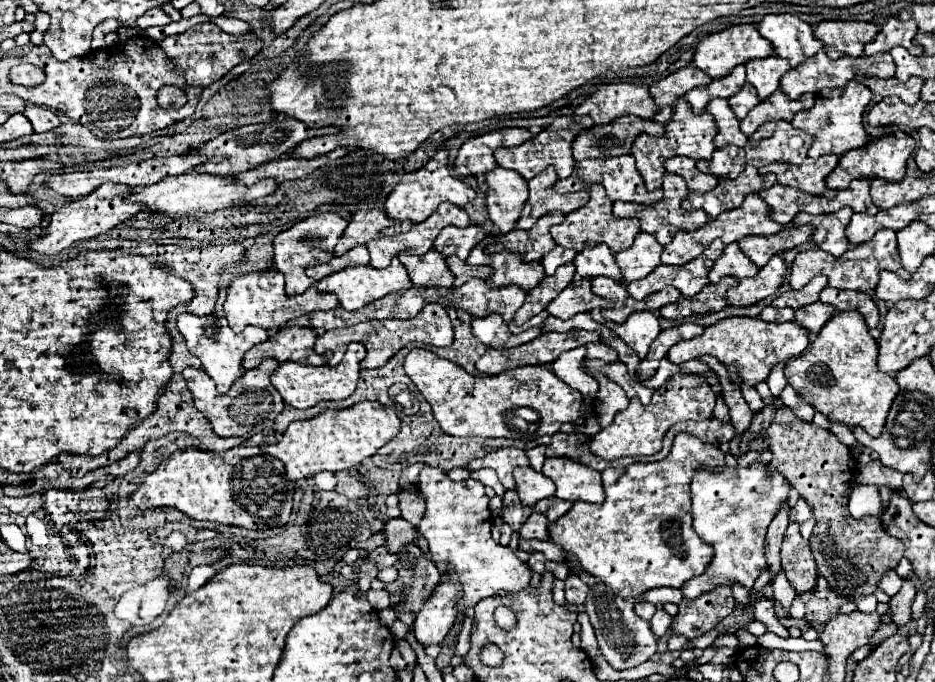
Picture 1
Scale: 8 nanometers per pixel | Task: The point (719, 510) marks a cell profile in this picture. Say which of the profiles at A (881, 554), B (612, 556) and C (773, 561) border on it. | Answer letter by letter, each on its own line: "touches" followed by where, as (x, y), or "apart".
A: touches (781, 474)
B: touches (692, 521)
C: touches (766, 532)

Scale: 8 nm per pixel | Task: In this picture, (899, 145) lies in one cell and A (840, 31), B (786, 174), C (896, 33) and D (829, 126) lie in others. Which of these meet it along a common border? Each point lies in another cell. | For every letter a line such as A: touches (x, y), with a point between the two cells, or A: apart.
A: apart
B: touches (829, 173)
C: apart
D: touches (855, 147)

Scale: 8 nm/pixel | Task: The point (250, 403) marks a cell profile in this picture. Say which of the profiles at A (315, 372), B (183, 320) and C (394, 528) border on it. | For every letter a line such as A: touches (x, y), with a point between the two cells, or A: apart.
A: touches (274, 386)
B: touches (215, 383)
C: apart

